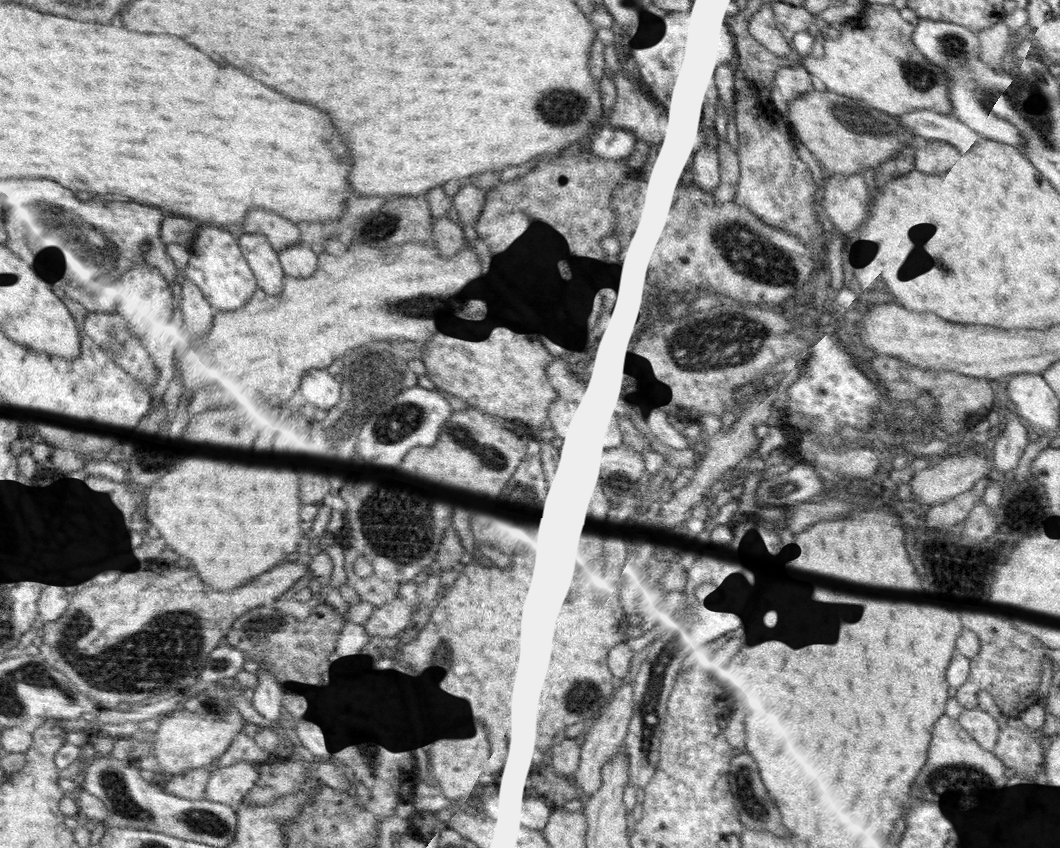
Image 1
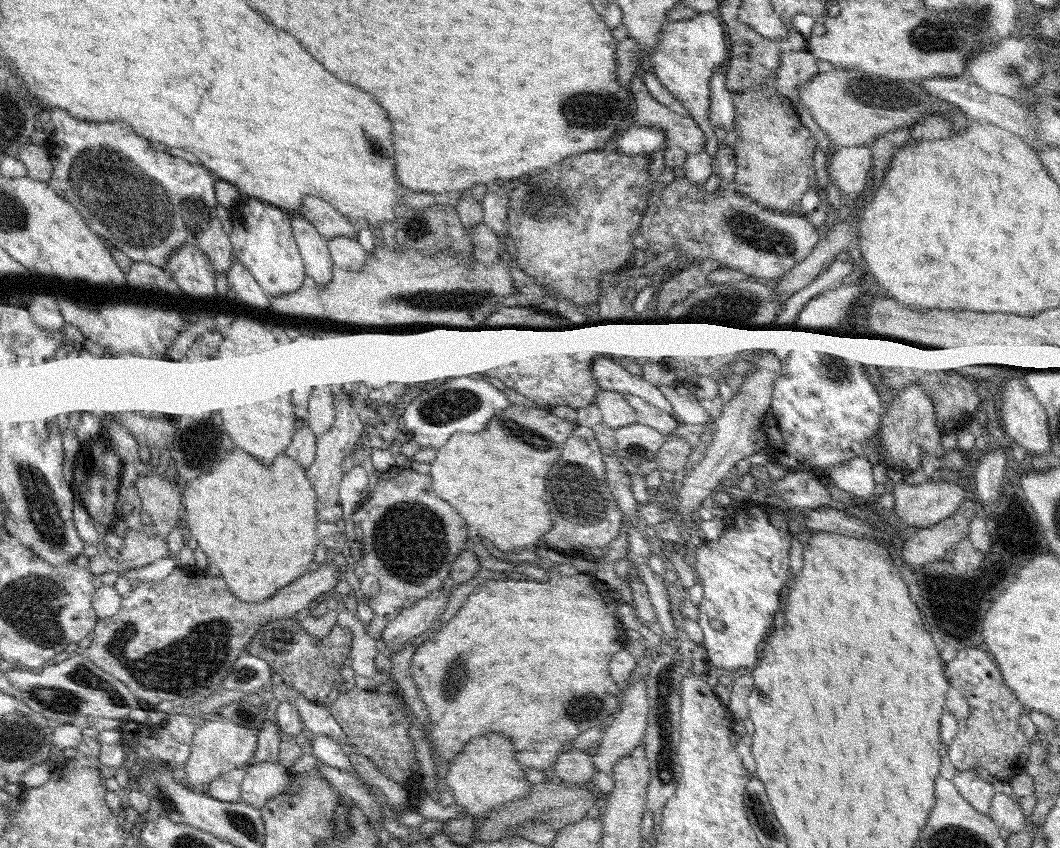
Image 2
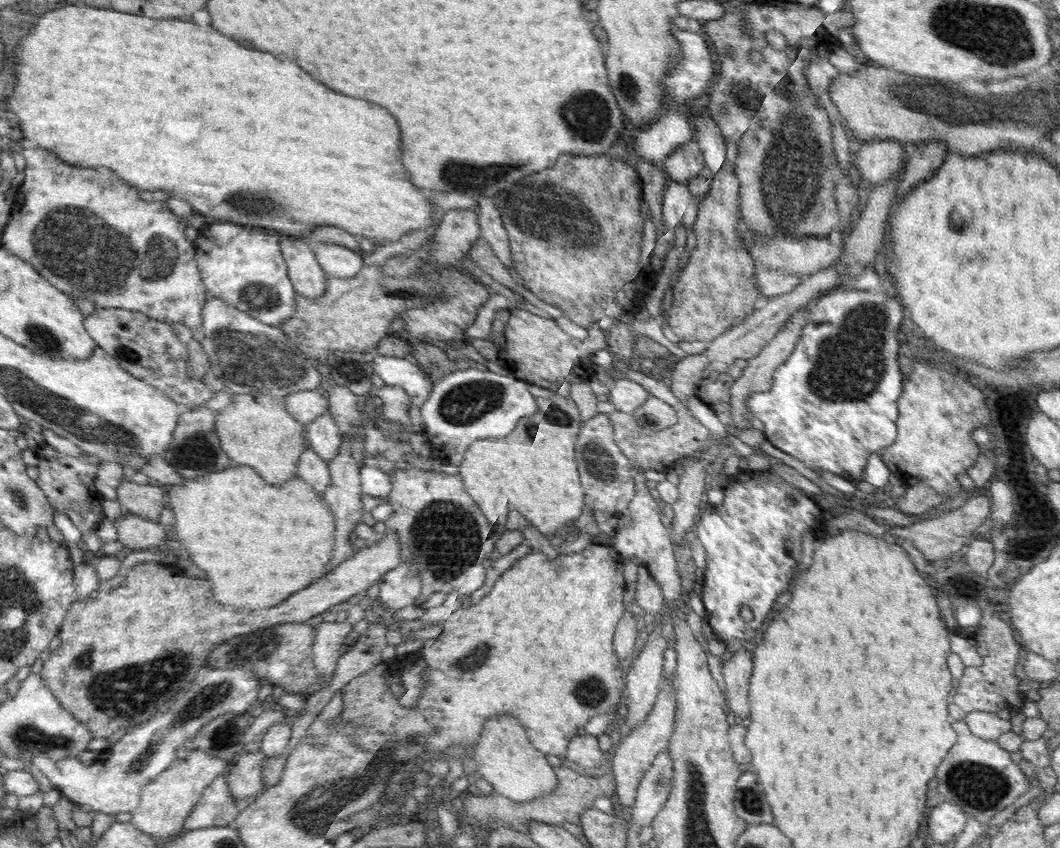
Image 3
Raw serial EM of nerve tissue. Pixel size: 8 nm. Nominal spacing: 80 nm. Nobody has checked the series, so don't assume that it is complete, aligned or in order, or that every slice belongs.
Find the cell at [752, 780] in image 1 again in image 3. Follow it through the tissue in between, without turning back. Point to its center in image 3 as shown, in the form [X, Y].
[749, 804]

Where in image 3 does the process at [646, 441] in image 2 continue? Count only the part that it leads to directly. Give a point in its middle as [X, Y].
[658, 414]

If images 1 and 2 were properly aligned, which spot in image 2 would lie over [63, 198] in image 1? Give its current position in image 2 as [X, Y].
[129, 147]

